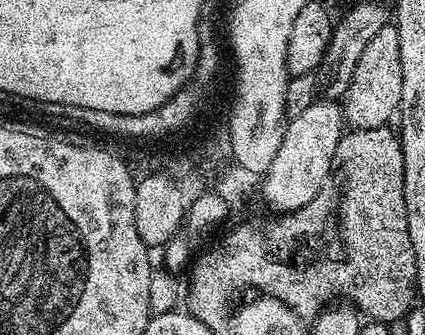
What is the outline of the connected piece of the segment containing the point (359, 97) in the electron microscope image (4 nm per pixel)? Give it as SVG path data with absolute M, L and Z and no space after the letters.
M391 24L380 28L368 48L360 52L360 64L352 72L352 84L344 99L344 118L355 130L380 128L387 125L390 117L397 115L402 100L402 69L400 68L400 36L398 27Z

